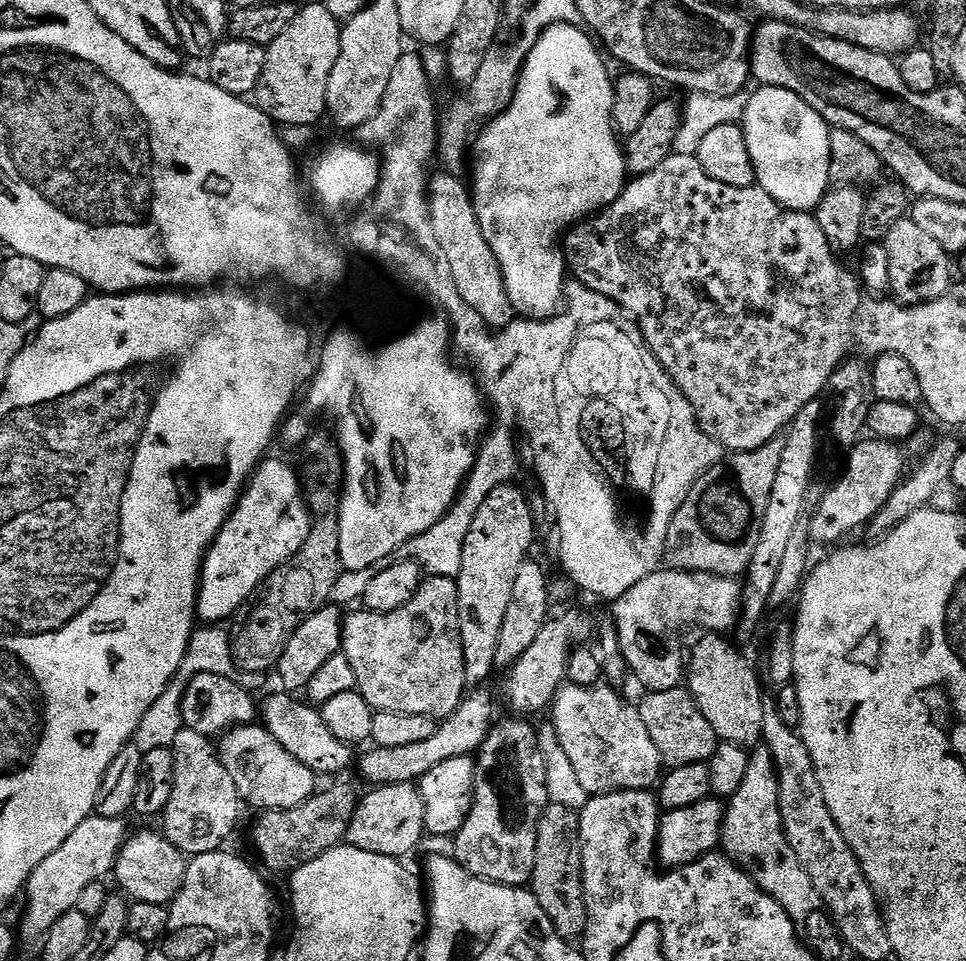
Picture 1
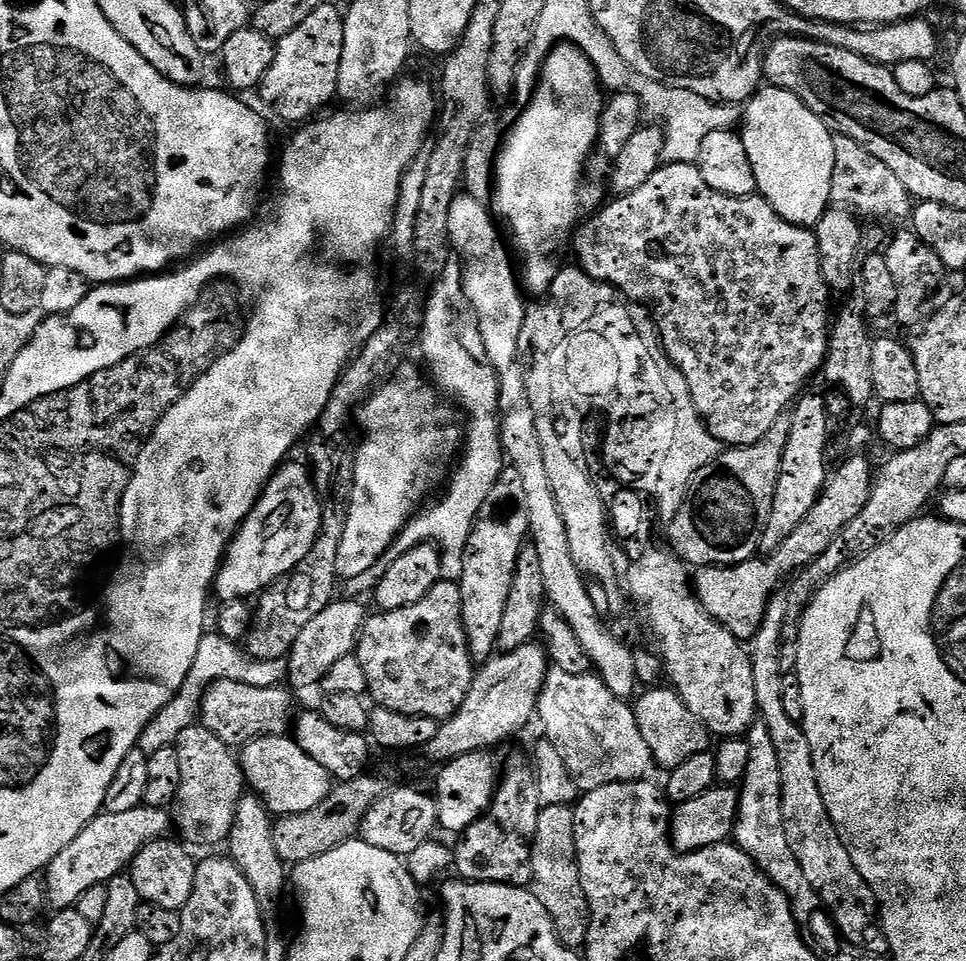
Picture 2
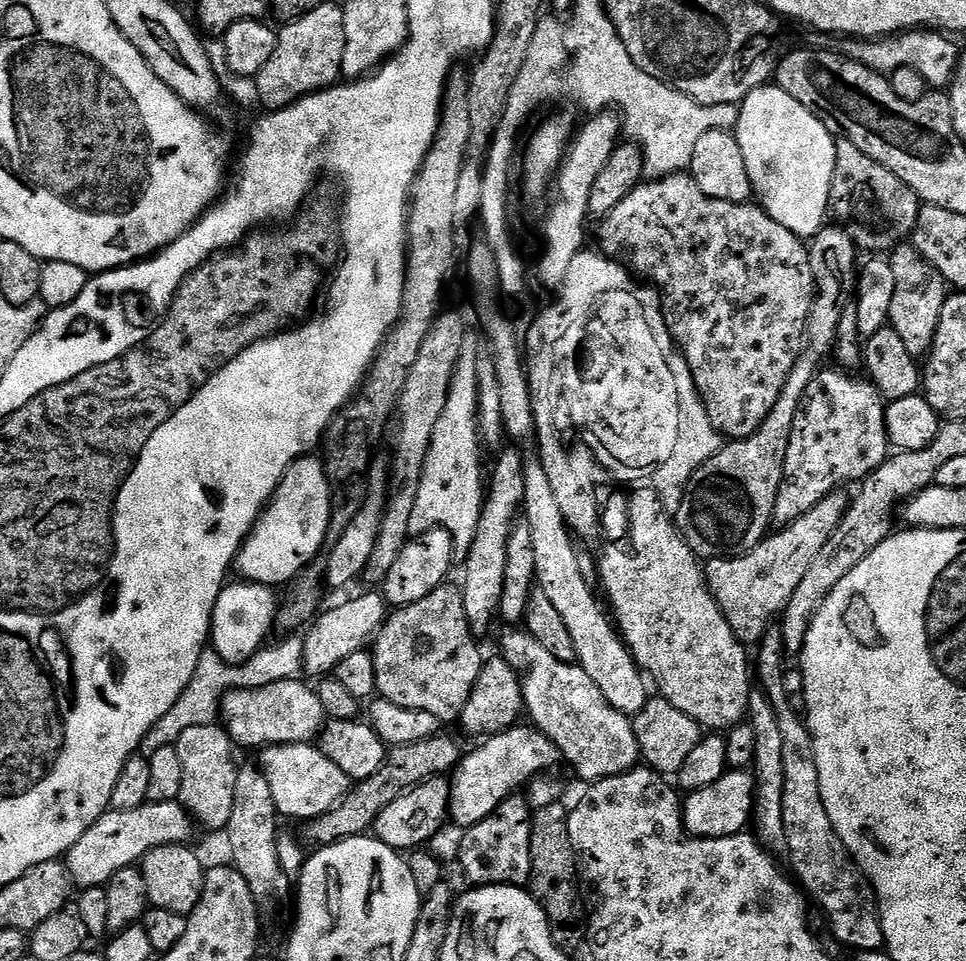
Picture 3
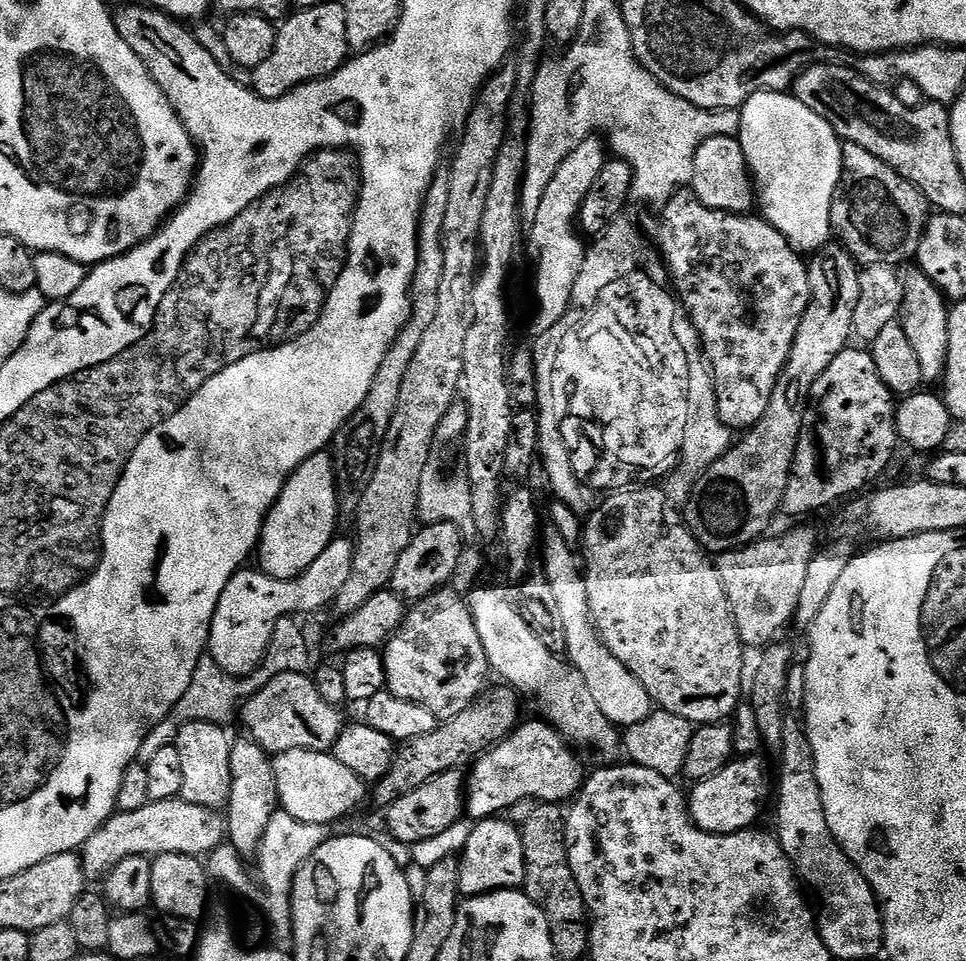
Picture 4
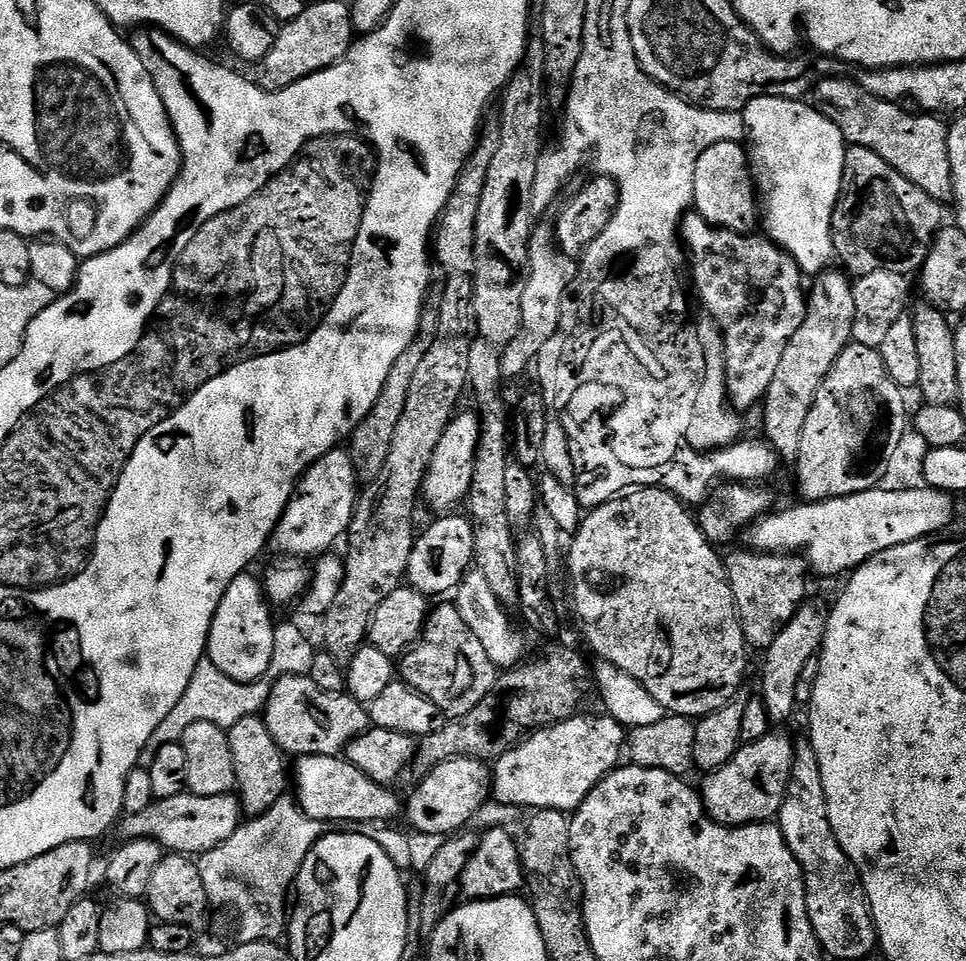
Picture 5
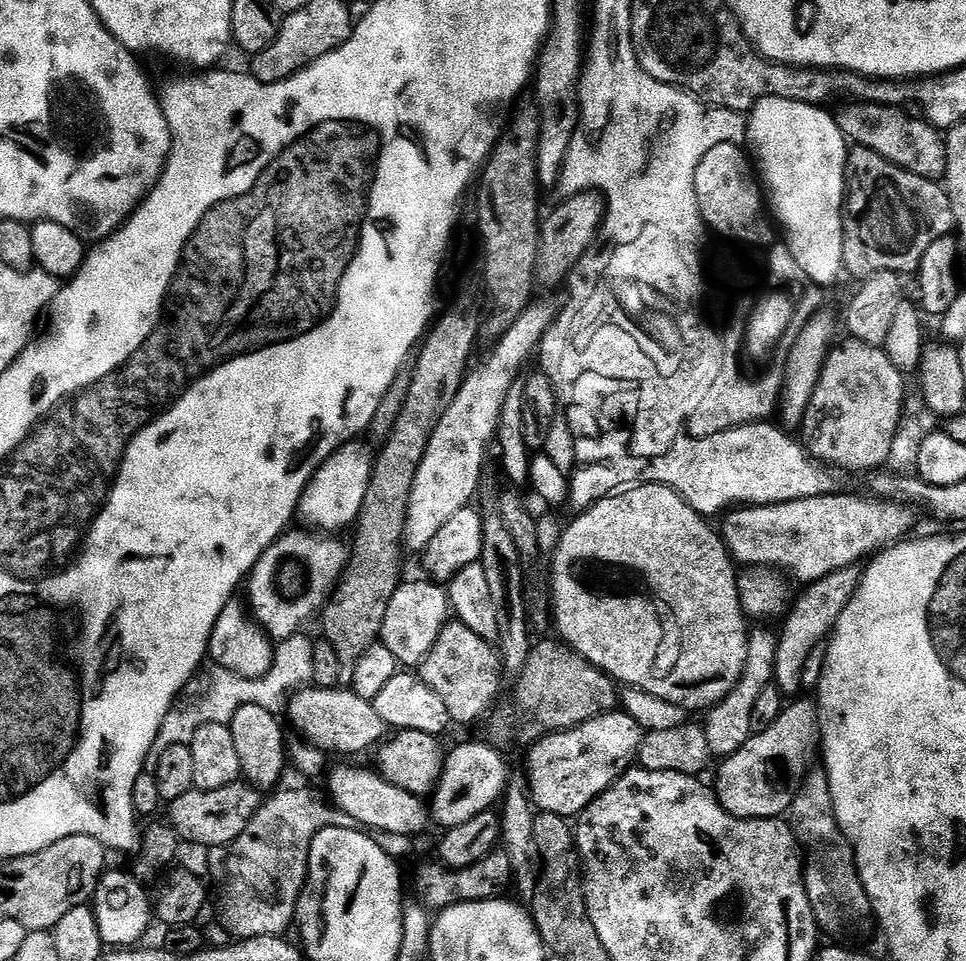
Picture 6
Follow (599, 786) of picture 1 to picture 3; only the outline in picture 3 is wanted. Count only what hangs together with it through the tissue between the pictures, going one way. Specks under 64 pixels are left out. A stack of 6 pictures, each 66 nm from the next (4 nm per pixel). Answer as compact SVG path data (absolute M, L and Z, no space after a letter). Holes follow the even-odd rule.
M508 630L508 633L500 640L500 648L504 651L501 652L502 658L509 666L517 670L528 668L528 673L526 671L523 673L522 683L526 716L532 719L529 721L542 734L546 734L546 738L550 738L550 742L554 742L563 763L565 765L568 763L584 779L584 782L610 778L614 774L628 772L641 763L640 747L638 738L632 729L632 720L618 710L614 710L614 706L610 706L610 702L606 702L606 698L602 698L602 690L598 690L598 686L594 686L590 674L586 674L586 670L582 670L579 664L558 662L558 658L554 658L554 654L549 654L542 647L542 642L538 642L524 630Z

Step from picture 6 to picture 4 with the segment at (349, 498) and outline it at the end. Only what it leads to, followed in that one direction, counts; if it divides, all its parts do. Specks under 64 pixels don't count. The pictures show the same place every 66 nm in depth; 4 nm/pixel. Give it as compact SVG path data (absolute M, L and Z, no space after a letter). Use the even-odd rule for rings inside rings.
M327 451L314 454L288 475L280 497L264 518L258 541L259 571L276 580L295 580L330 546L336 532L336 519L342 513L336 493L336 467Z

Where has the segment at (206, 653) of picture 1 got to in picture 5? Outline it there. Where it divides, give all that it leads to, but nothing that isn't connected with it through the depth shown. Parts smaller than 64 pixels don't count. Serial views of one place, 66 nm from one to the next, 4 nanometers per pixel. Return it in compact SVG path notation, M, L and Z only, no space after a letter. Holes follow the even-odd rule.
M277 623L272 634L272 665L267 674L253 684L234 682L234 678L226 678L226 674L222 674L214 662L207 658L200 660L198 666L194 666L194 678L190 678L186 694L178 698L178 706L174 706L174 710L170 710L170 714L158 722L158 730L150 734L150 742L146 742L140 755L139 767L147 769L150 762L154 762L158 750L162 750L162 746L179 742L184 737L184 731L194 726L194 722L214 722L214 726L227 730L234 726L234 722L242 722L242 718L257 715L277 680L283 676L306 676L310 666L314 666L315 657L314 647L298 625Z

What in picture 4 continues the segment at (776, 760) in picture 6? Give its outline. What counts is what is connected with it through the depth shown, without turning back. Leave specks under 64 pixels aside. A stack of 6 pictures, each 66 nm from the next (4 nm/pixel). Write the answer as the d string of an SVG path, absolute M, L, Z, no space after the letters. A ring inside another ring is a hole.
M763 755L742 756L733 758L731 762L714 778L697 780L691 785L692 792L687 793L688 813L702 830L710 834L734 834L751 829L752 824L760 816L764 803L769 803L770 793L774 788L774 780L768 777L768 764Z

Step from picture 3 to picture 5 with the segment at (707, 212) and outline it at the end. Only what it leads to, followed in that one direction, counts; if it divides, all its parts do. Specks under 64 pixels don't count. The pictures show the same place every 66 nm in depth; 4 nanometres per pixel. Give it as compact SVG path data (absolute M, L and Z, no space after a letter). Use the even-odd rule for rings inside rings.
M695 210L689 211L680 221L679 239L686 249L686 260L688 256L692 263L692 284L696 287L696 296L724 335L722 355L728 403L736 410L752 408L755 404L757 407L770 390L770 382L774 382L774 373L778 371L778 362L786 346L790 346L790 338L798 334L798 326L802 326L804 315L808 313L805 277L791 254L779 248L767 235L716 228Z

